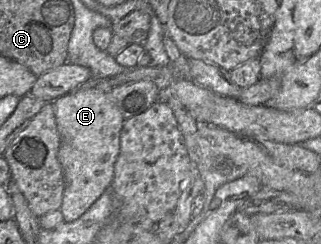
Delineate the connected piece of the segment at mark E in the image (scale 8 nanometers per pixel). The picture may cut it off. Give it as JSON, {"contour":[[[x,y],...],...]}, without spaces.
{"contour":[[[78,87],[74,91],[57,98],[53,104],[60,137],[58,159],[62,166],[65,185],[60,210],[64,221],[72,222],[81,217],[111,185],[114,165],[120,150],[120,132],[125,119],[110,97],[109,91],[96,88]]]}

